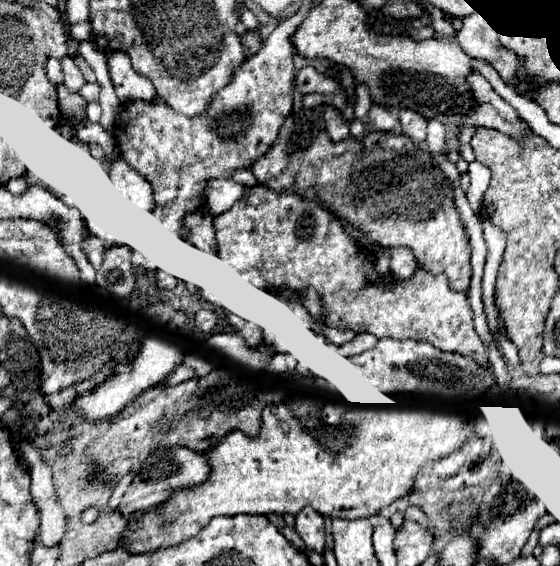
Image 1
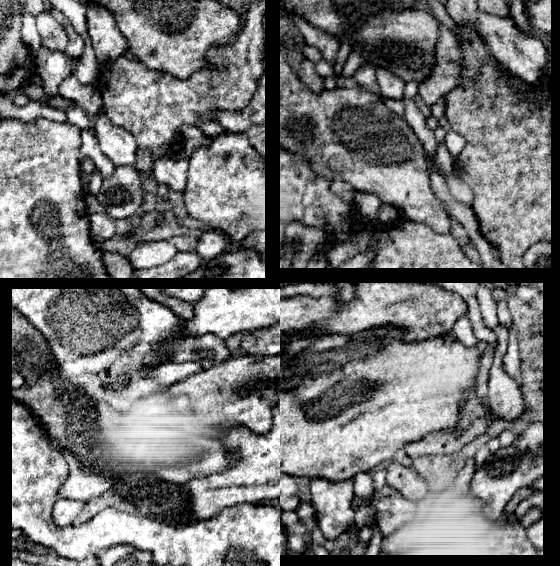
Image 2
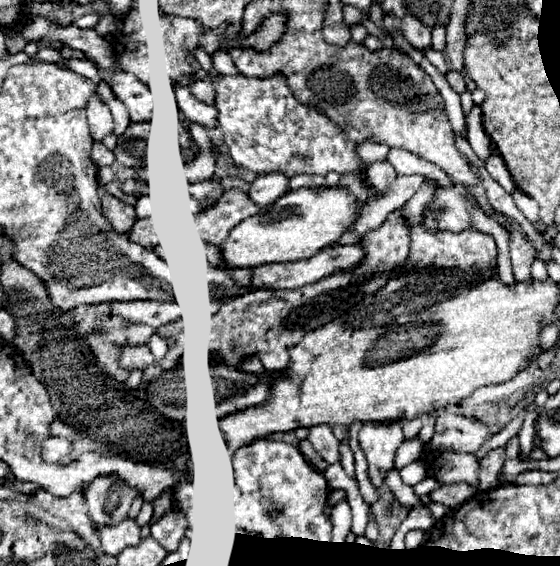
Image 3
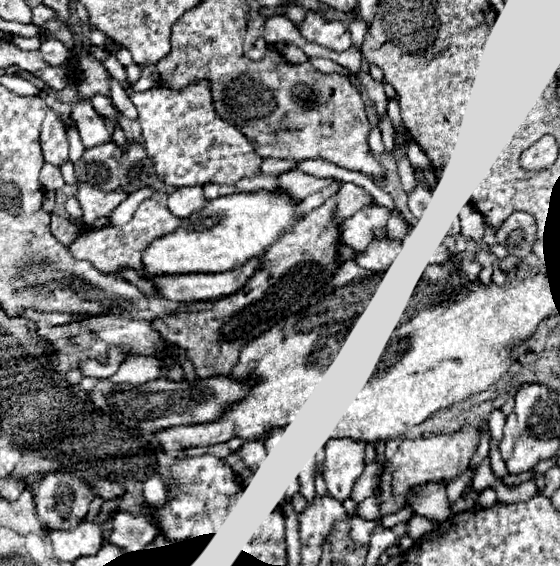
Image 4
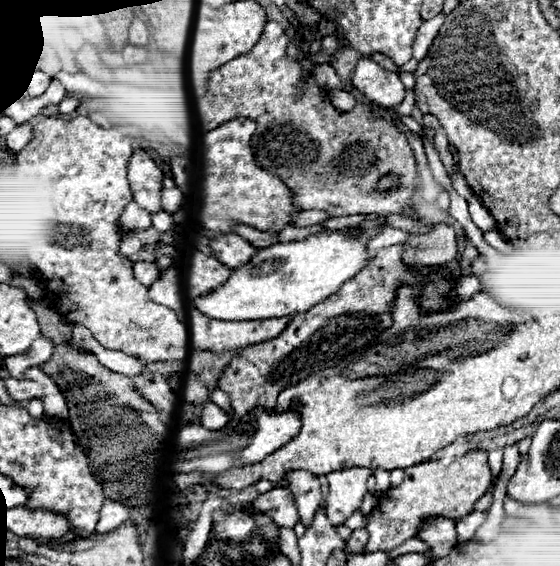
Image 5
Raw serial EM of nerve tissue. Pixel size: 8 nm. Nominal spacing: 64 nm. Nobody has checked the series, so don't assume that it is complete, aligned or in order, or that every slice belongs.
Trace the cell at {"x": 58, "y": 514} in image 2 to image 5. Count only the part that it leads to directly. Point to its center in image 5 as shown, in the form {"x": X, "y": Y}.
{"x": 113, "y": 515}

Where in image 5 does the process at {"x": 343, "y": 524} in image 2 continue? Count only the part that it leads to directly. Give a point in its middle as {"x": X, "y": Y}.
{"x": 349, "y": 488}

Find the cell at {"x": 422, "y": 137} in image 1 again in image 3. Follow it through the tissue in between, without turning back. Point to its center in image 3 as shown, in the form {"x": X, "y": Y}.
{"x": 416, "y": 33}

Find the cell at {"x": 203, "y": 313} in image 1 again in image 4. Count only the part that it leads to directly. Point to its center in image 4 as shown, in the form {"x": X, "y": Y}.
{"x": 181, "y": 202}

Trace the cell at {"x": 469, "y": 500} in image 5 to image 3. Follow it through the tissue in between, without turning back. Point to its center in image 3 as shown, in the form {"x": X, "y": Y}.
{"x": 462, "y": 435}

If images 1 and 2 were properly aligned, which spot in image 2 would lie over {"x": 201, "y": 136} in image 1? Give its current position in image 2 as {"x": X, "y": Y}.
{"x": 182, "y": 94}

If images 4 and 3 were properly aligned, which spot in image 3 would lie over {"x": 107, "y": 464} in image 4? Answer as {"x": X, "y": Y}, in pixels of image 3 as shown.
{"x": 152, "y": 455}

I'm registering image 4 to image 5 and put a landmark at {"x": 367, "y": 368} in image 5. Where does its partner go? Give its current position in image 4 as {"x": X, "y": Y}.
{"x": 330, "y": 316}

